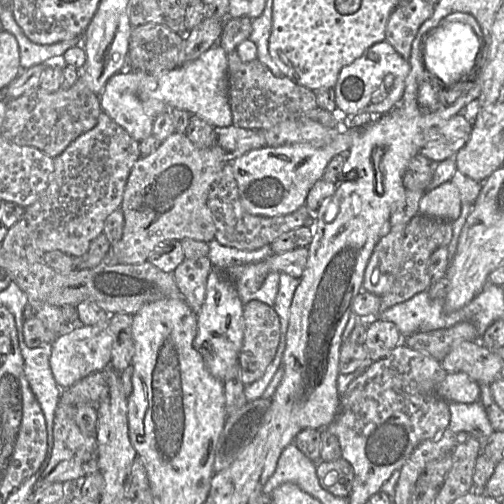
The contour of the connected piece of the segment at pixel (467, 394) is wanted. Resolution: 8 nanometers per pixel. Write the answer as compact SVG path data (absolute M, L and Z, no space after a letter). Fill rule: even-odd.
M447 373L437 385L436 394L448 403L474 403L479 401L481 389L477 381L465 373Z

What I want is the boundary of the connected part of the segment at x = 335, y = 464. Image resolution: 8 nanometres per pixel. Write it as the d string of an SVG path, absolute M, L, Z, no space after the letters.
M345 459L320 461L317 463L317 476L320 485L332 495L347 498L352 490L354 470Z

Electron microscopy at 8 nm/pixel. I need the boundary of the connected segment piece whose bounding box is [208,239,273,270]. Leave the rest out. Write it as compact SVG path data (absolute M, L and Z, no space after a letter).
M216 239L208 243L209 260L217 270L228 269L237 264L257 263L270 257L273 252L270 245L265 245L257 250L238 250L221 245Z

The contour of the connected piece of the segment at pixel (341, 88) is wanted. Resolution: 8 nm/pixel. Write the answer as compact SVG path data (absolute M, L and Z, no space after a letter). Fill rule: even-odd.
M388 42L374 44L353 63L341 69L333 88L336 113L339 116L348 116L366 112L379 117L390 112L403 96L409 71L409 62L403 59Z

